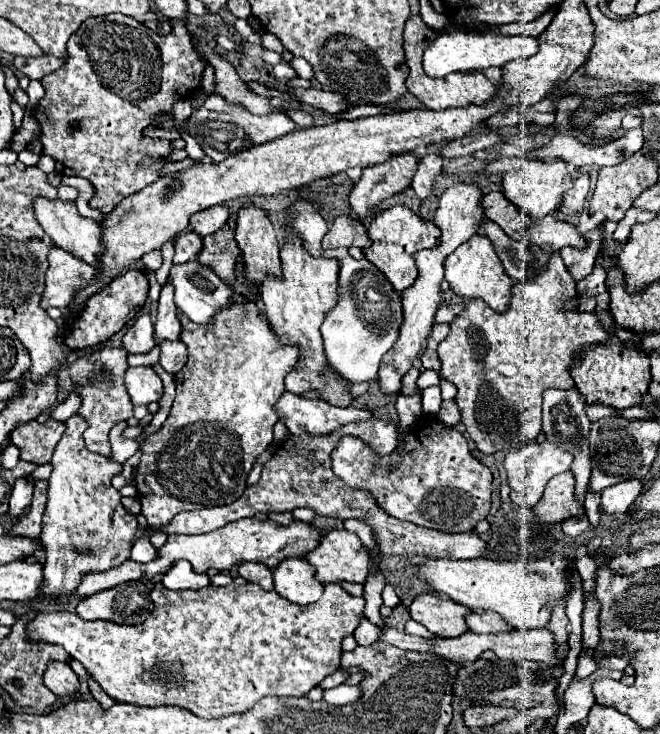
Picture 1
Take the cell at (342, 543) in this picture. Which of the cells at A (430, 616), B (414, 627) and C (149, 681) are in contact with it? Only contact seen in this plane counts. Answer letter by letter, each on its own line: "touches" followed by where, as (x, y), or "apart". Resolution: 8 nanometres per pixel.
A: apart
B: apart
C: touches (332, 583)

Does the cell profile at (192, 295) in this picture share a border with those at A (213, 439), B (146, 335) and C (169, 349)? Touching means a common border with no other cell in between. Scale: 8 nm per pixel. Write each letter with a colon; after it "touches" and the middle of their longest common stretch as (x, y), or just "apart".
A: touches (204, 323)
B: apart
C: apart

